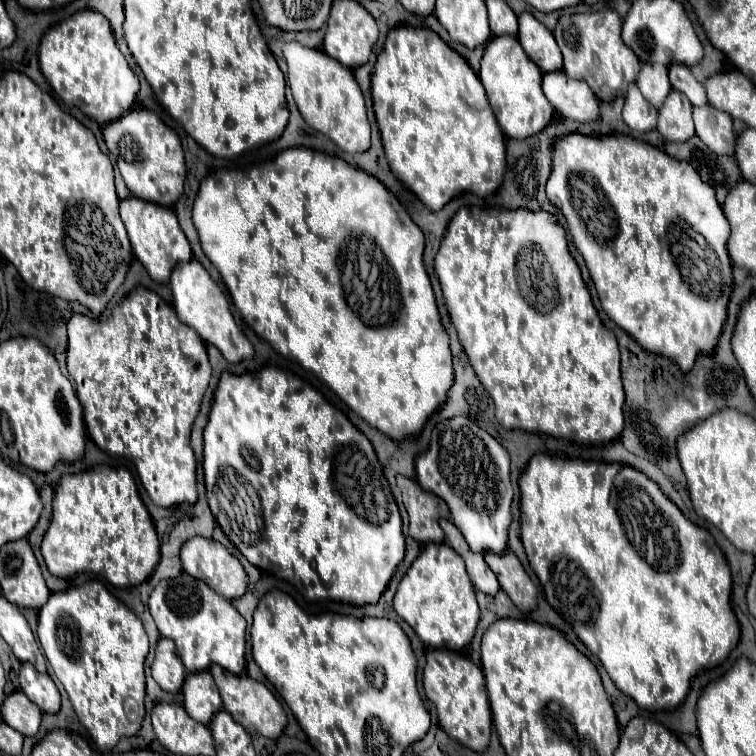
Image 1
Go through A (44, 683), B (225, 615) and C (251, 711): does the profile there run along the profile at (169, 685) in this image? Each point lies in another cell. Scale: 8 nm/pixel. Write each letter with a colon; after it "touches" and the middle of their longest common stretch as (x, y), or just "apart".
A: apart
B: touches (177, 650)
C: apart

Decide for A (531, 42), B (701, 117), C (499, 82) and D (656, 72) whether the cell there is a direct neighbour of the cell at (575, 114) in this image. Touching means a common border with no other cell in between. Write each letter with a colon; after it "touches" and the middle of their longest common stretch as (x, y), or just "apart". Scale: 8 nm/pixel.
A: touches (552, 71)
B: apart
C: touches (546, 96)
D: apart

